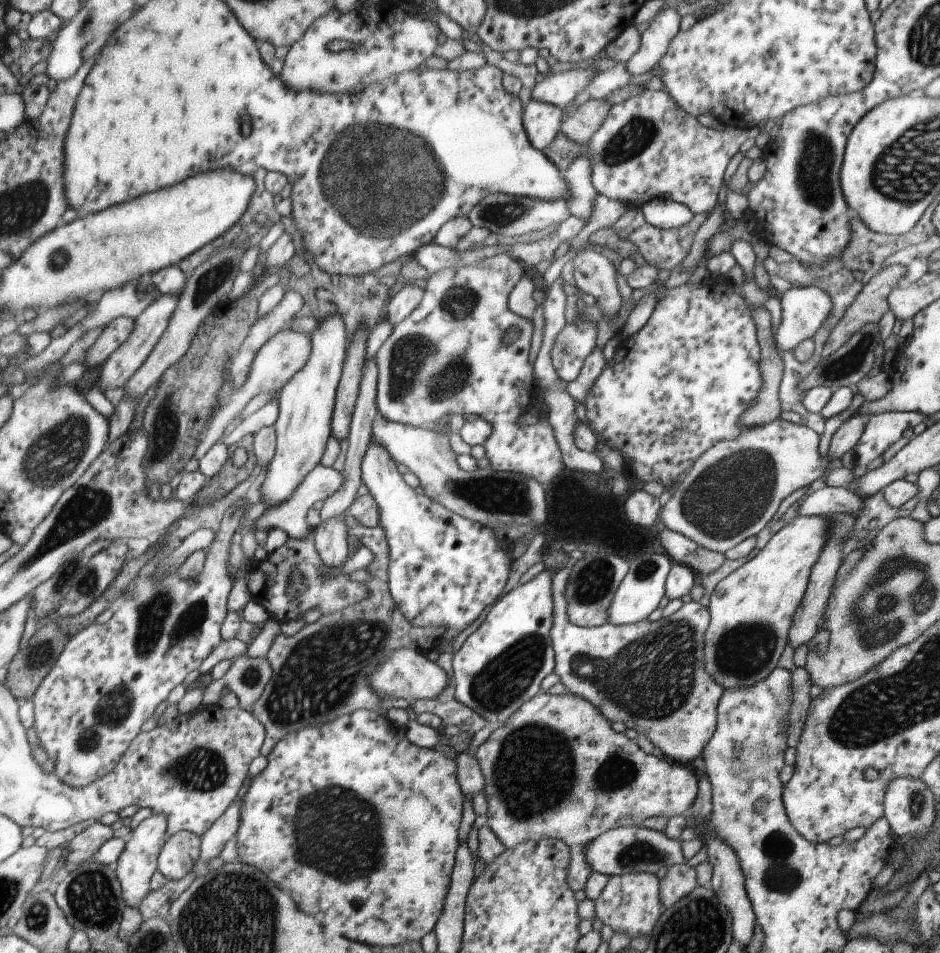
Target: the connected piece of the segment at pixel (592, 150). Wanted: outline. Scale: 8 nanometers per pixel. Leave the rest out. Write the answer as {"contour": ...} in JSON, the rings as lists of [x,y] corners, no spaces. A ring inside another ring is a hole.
{"contour":[[[646,89],[610,109],[606,120],[586,145],[593,166],[592,182],[600,195],[640,208],[655,198],[675,200],[688,206],[694,215],[708,214],[718,203],[724,172],[732,156],[748,138],[756,138],[762,128],[728,125],[724,130],[704,127],[697,117],[686,112],[668,91]]]}

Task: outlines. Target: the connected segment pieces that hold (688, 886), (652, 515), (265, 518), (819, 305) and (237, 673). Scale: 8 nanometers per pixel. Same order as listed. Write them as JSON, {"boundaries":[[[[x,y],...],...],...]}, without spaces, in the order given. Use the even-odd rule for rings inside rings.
{"boundaries":[[[[687,862],[672,865],[666,875],[659,880],[660,900],[663,908],[670,908],[690,894],[698,886],[696,869]]],[[[644,490],[635,491],[628,496],[625,502],[625,514],[632,524],[650,528],[658,518],[658,510],[660,510],[661,504],[659,498]]],[[[318,463],[304,478],[302,482],[294,489],[294,492],[284,502],[276,506],[268,507],[263,514],[256,519],[253,530],[266,530],[280,528],[287,532],[288,537],[308,539],[310,527],[306,523],[305,515],[309,508],[312,508],[316,502],[322,502],[329,496],[332,496],[343,483],[343,476],[340,471],[333,467],[324,466]]],[[[794,285],[787,291],[783,292],[781,298],[782,318],[775,335],[775,342],[780,350],[795,350],[801,342],[806,339],[812,339],[824,324],[828,315],[833,309],[832,297],[820,287],[816,285],[806,285],[805,287],[797,287]]],[[[246,653],[232,659],[229,670],[215,680],[204,691],[202,705],[215,704],[223,688],[228,688],[239,698],[239,708],[246,709],[254,704],[270,680],[273,670],[266,658],[252,658]]]]}

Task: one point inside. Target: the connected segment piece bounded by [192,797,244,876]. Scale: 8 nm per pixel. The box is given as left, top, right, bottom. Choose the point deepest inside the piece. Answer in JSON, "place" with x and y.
{"place":[213,841]}

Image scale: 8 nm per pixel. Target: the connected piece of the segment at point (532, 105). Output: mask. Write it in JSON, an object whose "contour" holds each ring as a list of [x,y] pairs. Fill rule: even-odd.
{"contour":[[[530,99],[523,110],[523,125],[531,143],[543,151],[561,132],[565,110],[559,106]]]}

